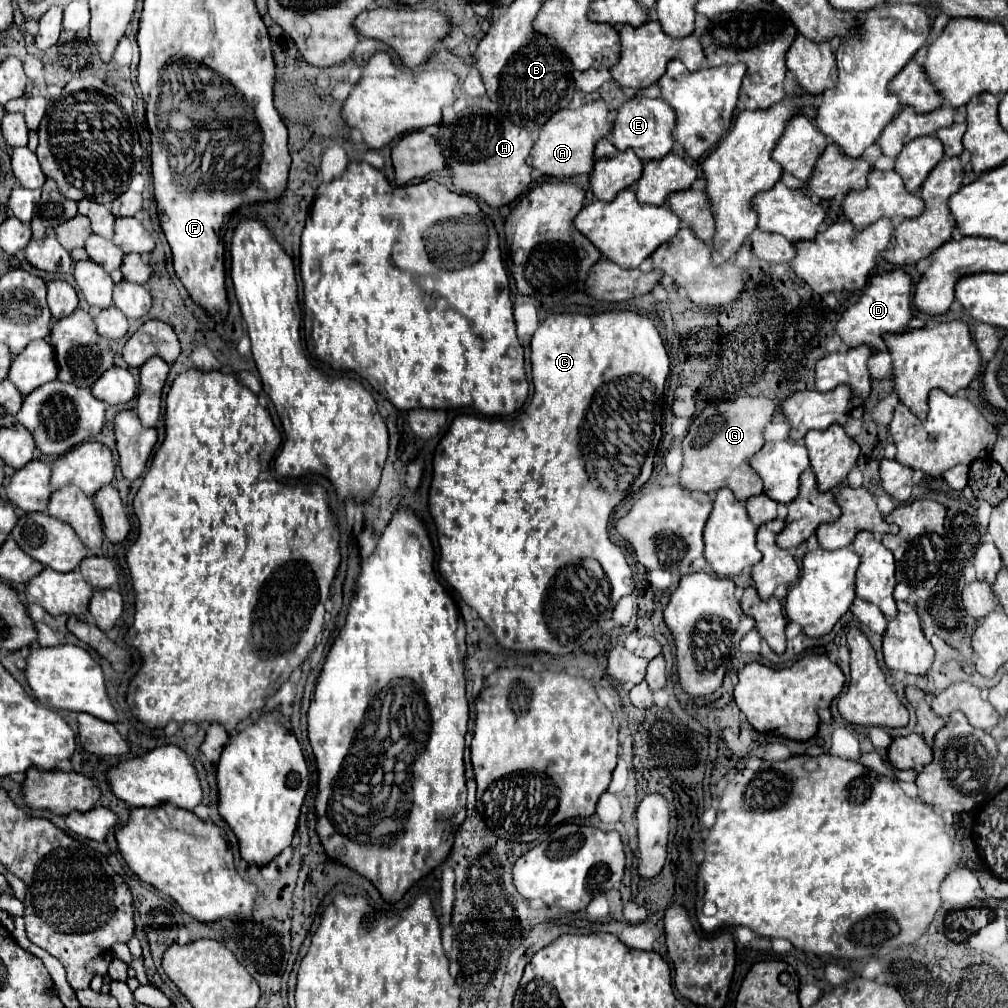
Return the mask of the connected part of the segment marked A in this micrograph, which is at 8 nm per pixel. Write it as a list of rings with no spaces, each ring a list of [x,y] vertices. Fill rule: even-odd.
[[[604,101],[586,103],[578,109],[562,109],[560,113],[552,115],[548,123],[542,125],[540,135],[528,155],[528,165],[538,169],[542,175],[556,179],[590,173],[594,167],[594,145],[610,131],[610,127],[612,123],[608,121],[608,109]]]

